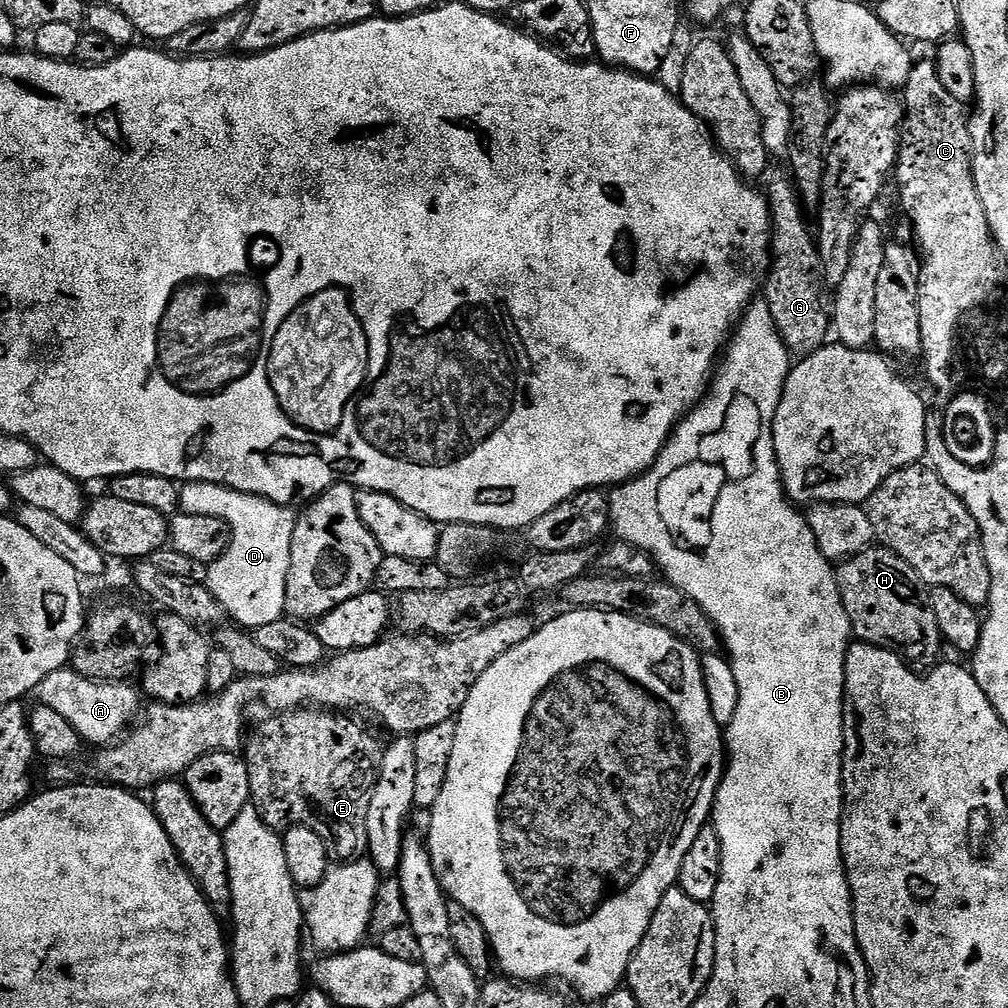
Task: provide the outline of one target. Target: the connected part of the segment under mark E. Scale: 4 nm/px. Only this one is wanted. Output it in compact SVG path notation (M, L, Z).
M297 710L273 715L257 730L252 745L250 740L246 763L251 803L260 811L268 827L277 830L297 826L309 828L322 838L333 861L359 861L368 851L367 811L379 780L385 749L362 725L355 724L351 715L331 710L316 710L311 714L313 716L304 716L308 714Z

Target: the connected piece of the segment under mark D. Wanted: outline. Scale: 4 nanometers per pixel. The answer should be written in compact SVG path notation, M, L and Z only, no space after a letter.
M194 480L180 491L180 512L217 516L232 530L230 546L207 569L208 589L218 598L225 613L244 630L254 630L285 615L286 578L290 570L290 546L298 516L291 507L275 504L265 496L236 492L221 484Z

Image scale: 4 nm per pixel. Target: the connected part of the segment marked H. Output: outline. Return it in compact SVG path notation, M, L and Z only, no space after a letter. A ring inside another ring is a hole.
M873 546L843 561L835 569L835 574L857 641L899 650L905 661L921 664L924 670L936 667L936 655L942 649L938 618L934 618L929 593L922 587L919 574L901 556L889 548Z

